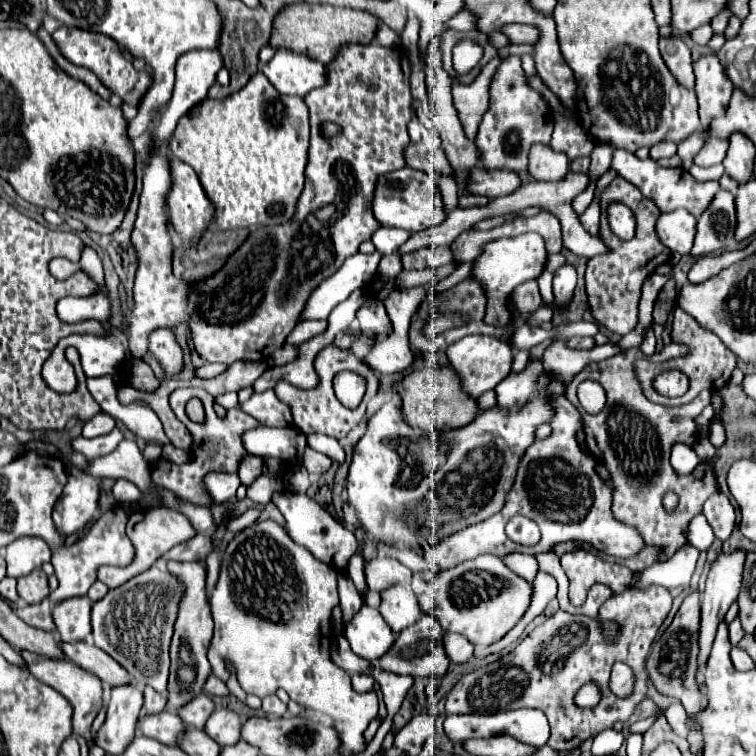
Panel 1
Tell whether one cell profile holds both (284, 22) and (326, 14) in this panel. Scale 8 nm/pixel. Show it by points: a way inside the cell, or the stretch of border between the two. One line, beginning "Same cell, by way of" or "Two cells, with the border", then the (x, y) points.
Same cell, by way of (303, 13)

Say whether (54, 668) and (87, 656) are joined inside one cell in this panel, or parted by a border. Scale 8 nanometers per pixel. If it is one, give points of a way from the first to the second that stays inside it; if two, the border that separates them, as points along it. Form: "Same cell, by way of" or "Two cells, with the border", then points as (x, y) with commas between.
Two cells, with the border (65, 658), (69, 658), (69, 661), (78, 665), (81, 669), (94, 673), (101, 679), (102, 684), (106, 688)

